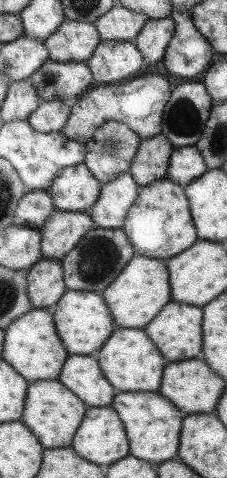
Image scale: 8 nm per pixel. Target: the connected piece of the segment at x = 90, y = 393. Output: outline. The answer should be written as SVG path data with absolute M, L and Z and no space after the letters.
M68 355L57 380L87 407L107 407L116 394L103 379L93 355Z

